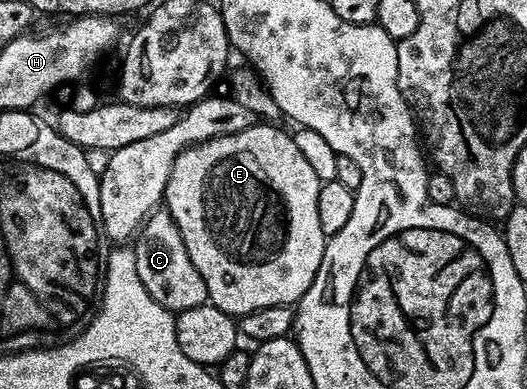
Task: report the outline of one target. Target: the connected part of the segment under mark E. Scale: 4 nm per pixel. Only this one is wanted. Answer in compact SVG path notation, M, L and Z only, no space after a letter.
M259 121L255 126L236 135L217 136L215 139L207 140L199 146L184 151L169 173L165 210L173 217L177 229L181 229L181 241L185 241L185 249L189 249L189 261L197 265L197 273L201 273L205 281L205 289L211 306L221 309L226 315L232 317L242 317L257 309L269 309L269 305L289 307L298 304L299 298L307 292L309 285L313 285L313 277L317 277L317 269L321 269L321 257L325 257L329 236L321 229L321 216L317 213L317 197L321 181L317 173L313 173L309 161L305 161L301 149L297 149L294 138L275 126L279 125Z

